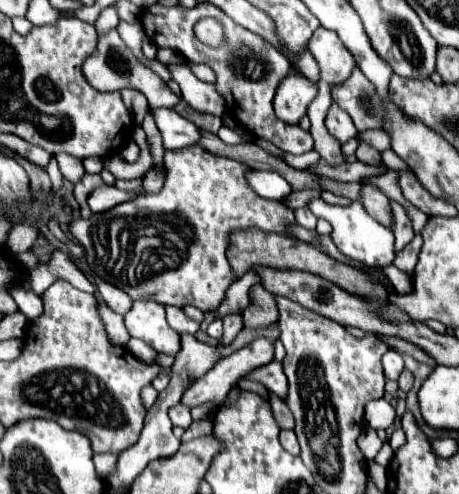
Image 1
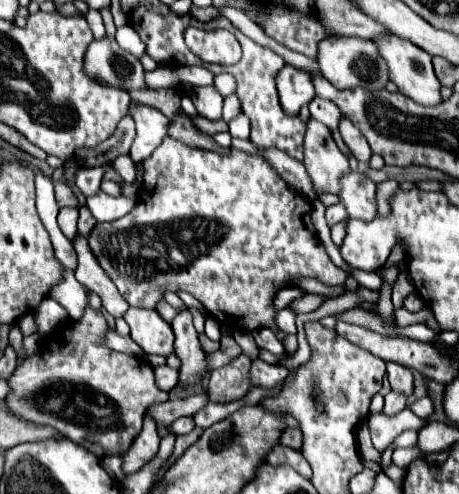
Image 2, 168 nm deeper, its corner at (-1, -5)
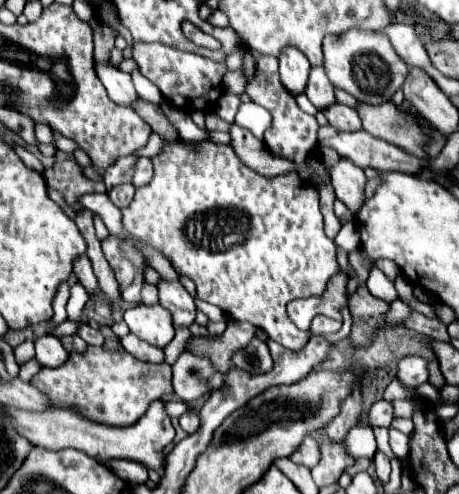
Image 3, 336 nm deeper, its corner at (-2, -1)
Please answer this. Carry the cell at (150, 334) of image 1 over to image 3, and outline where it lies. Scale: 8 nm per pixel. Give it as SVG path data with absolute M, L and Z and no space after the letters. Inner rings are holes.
M132 306L124 312L124 320L132 334L158 348L164 348L176 334L170 312L160 306Z

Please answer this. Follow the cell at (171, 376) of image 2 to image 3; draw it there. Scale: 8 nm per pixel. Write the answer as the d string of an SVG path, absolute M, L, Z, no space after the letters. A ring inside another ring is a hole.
M184 352L172 364L172 386L180 400L192 402L206 394L208 390L220 388L222 374L214 370L206 358Z

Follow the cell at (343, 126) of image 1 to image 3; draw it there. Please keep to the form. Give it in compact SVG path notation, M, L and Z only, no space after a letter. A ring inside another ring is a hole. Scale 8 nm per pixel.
M316 66L316 68L310 70L310 80L308 80L308 86L306 86L306 96L308 96L308 100L318 110L324 110L332 102L336 102L336 98L334 98L334 86L326 78L326 72L324 72L322 66Z

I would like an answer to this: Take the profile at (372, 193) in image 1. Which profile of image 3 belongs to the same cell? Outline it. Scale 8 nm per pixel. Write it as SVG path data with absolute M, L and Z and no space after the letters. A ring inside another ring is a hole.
M340 158L338 164L330 168L330 178L334 184L336 198L340 198L348 210L356 216L364 204L364 186L366 174L362 168L352 164L348 158Z

